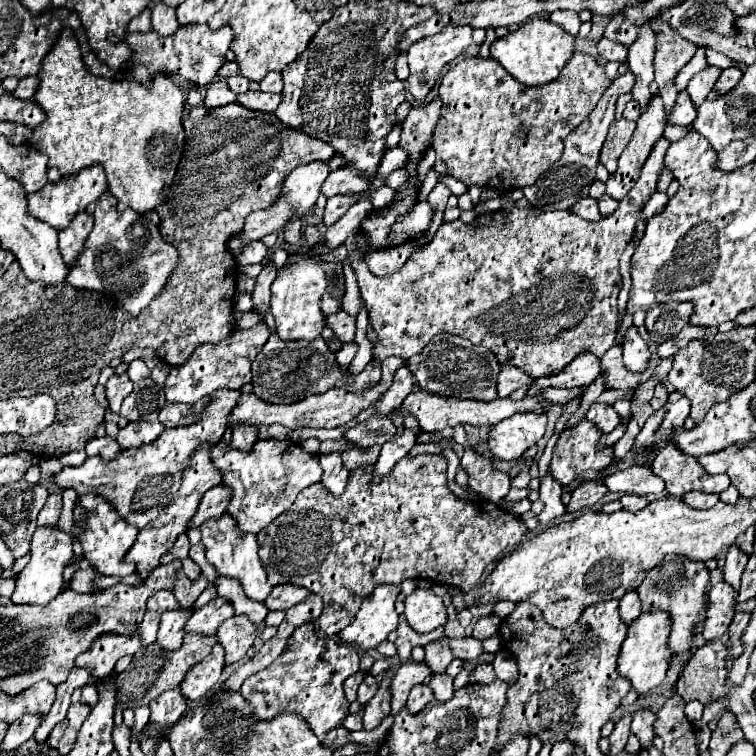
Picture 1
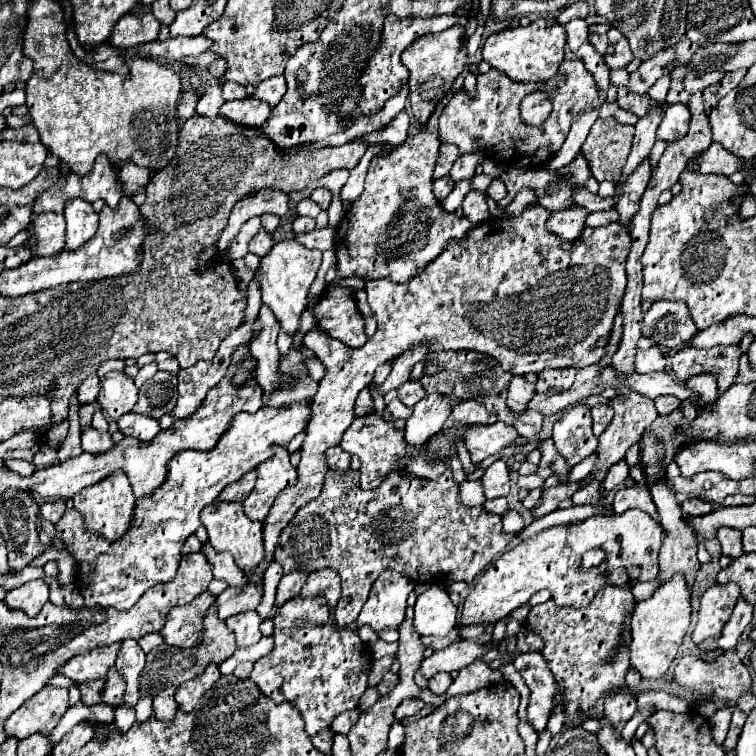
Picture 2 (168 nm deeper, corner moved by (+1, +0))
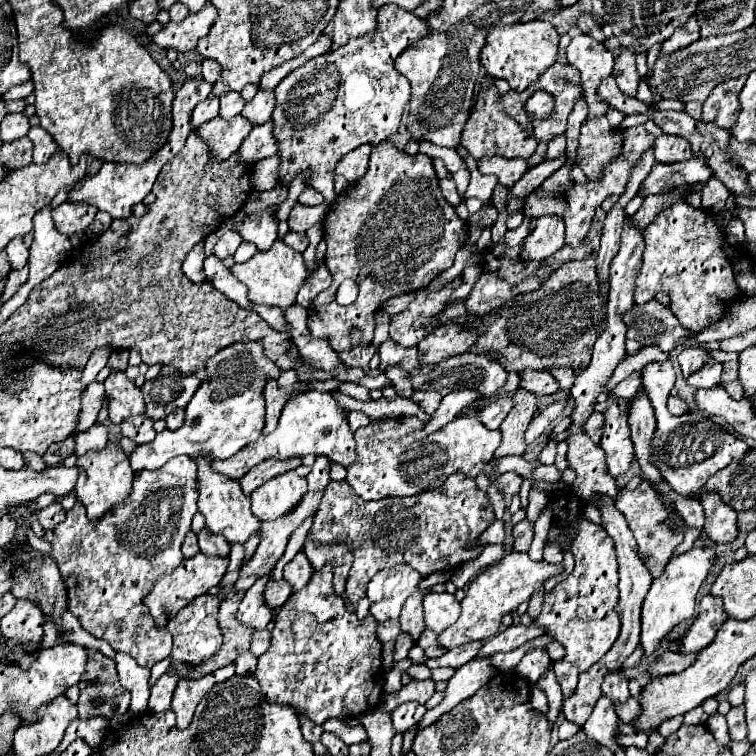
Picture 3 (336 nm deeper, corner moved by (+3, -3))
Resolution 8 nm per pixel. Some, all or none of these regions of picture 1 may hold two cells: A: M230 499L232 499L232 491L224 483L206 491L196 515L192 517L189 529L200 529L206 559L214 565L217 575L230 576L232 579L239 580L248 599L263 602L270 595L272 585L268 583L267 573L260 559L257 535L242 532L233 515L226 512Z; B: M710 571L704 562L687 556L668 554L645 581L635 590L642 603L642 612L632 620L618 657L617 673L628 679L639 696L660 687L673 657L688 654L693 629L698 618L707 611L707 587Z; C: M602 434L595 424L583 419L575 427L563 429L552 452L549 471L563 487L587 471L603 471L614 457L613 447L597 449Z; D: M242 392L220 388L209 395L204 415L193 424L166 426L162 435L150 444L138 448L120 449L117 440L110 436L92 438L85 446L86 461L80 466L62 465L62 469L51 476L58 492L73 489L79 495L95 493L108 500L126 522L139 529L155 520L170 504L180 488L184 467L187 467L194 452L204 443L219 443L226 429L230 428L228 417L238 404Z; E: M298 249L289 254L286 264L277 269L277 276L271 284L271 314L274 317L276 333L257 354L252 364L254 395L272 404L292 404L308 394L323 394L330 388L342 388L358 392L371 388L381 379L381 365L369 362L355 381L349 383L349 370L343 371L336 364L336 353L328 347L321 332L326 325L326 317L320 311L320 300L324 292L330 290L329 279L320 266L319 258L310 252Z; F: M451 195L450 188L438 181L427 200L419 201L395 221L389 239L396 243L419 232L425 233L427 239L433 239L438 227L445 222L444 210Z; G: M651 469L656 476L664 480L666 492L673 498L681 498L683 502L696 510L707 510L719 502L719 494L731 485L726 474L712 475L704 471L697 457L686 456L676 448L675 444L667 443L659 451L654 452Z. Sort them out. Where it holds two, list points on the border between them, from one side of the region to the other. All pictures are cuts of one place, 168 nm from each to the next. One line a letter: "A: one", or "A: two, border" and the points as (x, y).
A: two, border (226, 512), (221, 513), (217, 517), (207, 519), (199, 527)
B: two, border (643, 611), (655, 612), (665, 610), (669, 614), (671, 625), (667, 646), (673, 656)
C: one
D: two, border (121, 449), (111, 459), (103, 459), (99, 455), (87, 456)
E: two, border (276, 332), (284, 340), (309, 340), (317, 335), (320, 336)
F: two, border (427, 200), (432, 208), (432, 219), (424, 230), (425, 232)
G: two, border (718, 495), (713, 492), (706, 493), (693, 490), (688, 491), (682, 498)

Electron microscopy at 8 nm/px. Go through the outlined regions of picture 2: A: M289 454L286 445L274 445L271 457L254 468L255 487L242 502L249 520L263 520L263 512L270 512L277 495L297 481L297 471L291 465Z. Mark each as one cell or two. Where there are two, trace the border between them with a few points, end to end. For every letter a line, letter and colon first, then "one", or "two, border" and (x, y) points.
A: one

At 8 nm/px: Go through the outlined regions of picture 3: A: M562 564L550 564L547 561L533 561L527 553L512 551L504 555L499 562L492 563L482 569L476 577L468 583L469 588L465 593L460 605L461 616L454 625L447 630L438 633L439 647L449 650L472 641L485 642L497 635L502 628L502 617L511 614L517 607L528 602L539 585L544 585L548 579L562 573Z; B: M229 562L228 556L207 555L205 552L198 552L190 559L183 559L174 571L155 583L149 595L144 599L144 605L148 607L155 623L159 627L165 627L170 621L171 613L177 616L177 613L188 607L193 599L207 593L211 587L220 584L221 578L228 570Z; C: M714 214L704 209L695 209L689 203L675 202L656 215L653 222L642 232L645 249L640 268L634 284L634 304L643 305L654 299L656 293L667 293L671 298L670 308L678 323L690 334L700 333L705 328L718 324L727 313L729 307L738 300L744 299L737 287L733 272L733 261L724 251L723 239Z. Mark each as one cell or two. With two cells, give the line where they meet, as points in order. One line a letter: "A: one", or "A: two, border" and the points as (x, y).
A: one
B: one
C: one

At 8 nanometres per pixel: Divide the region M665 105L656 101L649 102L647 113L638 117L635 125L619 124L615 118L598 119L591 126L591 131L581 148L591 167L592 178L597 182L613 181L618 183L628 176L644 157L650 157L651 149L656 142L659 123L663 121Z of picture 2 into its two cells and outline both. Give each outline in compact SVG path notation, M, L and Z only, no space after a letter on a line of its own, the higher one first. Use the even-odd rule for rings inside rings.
M656 101L649 102L647 113L638 117L634 125L635 135L631 146L631 153L627 157L624 170L622 170L622 177L628 176L644 157L650 157L651 149L656 142L656 132L659 123L663 121L665 105Z
M615 118L598 119L581 148L597 182L622 180L627 157L631 153L634 125L619 124Z

